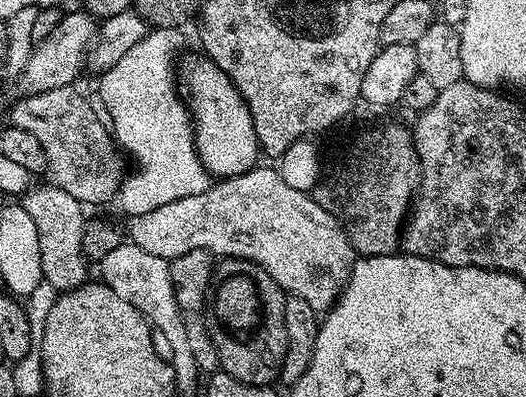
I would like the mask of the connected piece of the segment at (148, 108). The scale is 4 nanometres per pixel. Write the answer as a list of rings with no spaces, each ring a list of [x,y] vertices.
[[[177,27],[151,30],[140,45],[132,45],[112,69],[100,75],[102,84],[98,91],[102,94],[117,146],[138,162],[138,168],[123,178],[116,192],[116,203],[126,210],[127,216],[152,213],[152,209],[160,209],[160,205],[180,201],[180,197],[199,195],[212,185],[211,176],[198,160],[190,113],[176,86],[174,54],[182,43],[181,33]]]

